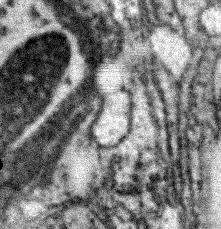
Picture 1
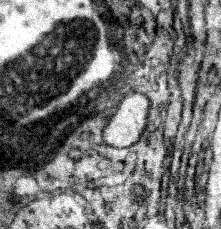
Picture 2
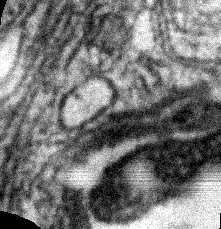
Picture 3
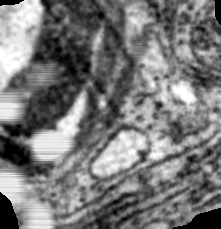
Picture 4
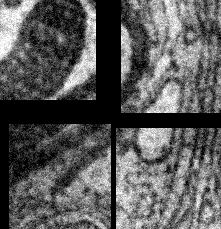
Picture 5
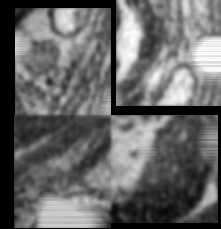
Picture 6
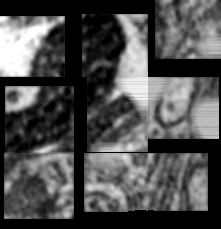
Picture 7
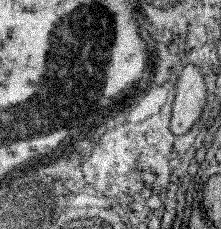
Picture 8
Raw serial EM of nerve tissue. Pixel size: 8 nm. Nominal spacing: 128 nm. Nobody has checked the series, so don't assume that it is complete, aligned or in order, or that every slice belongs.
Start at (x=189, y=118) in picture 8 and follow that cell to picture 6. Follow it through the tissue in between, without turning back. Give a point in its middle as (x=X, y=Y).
(x=70, y=13)

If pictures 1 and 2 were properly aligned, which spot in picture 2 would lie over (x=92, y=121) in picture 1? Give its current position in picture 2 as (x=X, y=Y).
(x=97, y=119)

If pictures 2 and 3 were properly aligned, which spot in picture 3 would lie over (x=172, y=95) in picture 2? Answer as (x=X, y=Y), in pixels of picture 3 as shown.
(x=46, y=113)

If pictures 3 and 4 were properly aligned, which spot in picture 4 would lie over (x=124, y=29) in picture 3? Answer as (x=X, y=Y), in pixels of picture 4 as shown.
(x=196, y=106)

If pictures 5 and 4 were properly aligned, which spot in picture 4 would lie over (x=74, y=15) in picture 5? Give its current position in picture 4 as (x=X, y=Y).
(x=20, y=129)

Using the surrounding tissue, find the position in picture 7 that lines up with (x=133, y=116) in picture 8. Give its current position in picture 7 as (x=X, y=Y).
(x=145, y=115)

